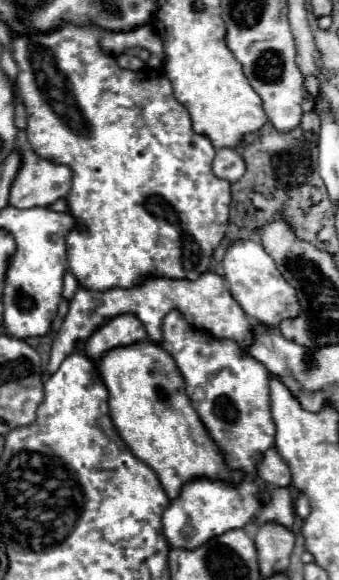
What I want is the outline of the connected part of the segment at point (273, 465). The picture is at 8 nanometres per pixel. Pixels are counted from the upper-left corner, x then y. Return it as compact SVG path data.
M269 449L269 453L265 453L261 465L257 465L257 471L261 473L261 481L265 481L273 487L289 487L291 485L289 467L275 449Z

